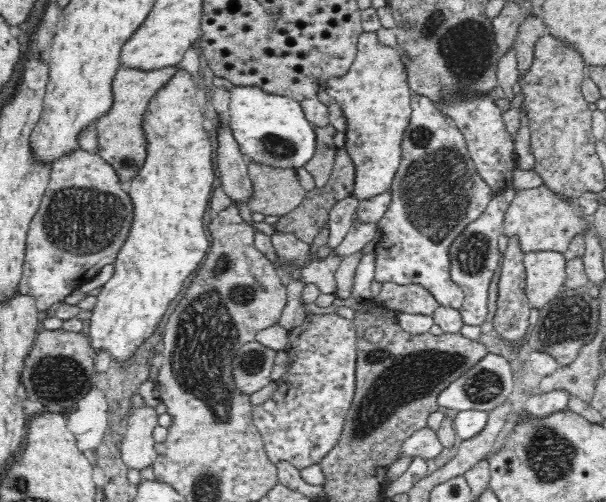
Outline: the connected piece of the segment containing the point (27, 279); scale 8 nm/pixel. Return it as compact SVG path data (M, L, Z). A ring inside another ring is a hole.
M82 148L68 157L60 157L59 161L54 161L40 209L36 211L32 227L28 229L26 259L19 293L31 297L38 312L48 311L52 309L52 305L63 303L72 291L78 290L84 283L94 279L104 265L116 261L124 241L128 239L132 221L134 221L134 206L127 184L121 181L110 162L99 153L90 153Z

